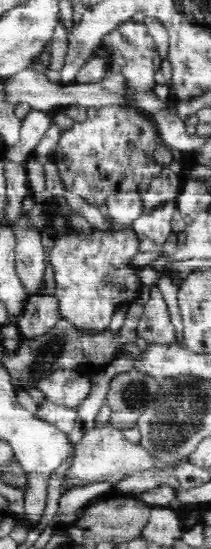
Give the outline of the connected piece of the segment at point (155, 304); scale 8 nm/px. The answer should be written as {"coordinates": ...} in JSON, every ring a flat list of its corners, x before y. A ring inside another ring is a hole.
{"coordinates":[[160,285,151,287,151,296,144,305,143,318,137,328,137,341,147,340,160,345,176,343,175,326,171,323,169,311]]}

